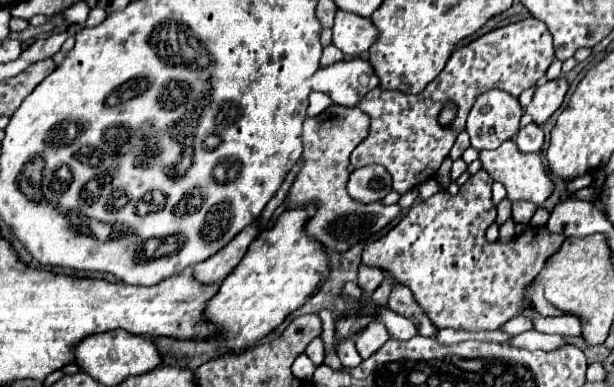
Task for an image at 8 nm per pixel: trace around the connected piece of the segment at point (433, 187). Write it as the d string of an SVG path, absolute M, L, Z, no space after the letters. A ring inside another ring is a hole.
M429 179L429 181L425 181L425 183L419 187L419 199L425 201L425 199L429 199L433 193L437 193L437 191L441 191L441 185L439 185L435 179Z

